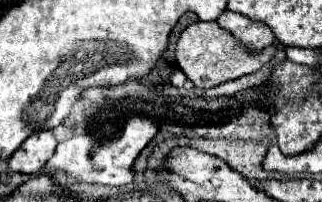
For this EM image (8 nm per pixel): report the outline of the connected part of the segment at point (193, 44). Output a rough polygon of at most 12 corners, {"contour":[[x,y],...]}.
{"contour":[[188,25],[178,67],[200,89],[254,73],[276,47],[252,51],[218,25]]}

